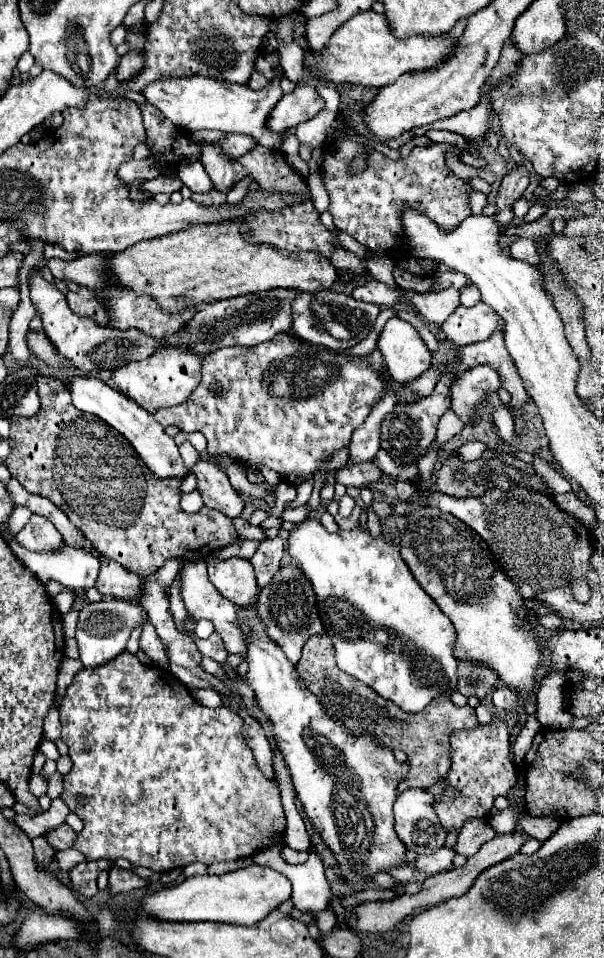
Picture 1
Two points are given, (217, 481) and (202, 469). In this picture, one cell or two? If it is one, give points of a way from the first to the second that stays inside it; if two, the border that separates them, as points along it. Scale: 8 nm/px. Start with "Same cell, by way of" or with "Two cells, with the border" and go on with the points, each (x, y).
Same cell, by way of (211, 473)

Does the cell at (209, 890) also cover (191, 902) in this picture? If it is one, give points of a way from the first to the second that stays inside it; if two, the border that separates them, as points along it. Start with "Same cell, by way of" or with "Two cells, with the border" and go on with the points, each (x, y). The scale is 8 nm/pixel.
Same cell, by way of (203, 899)

